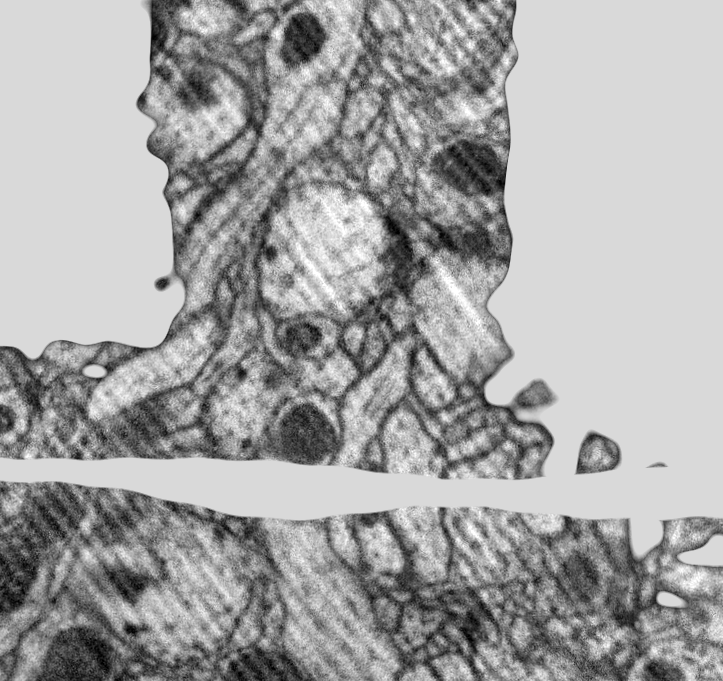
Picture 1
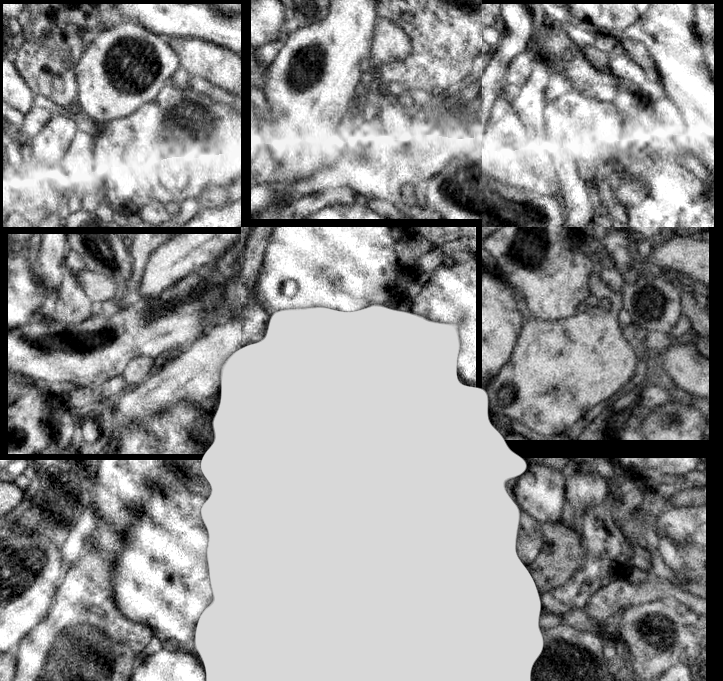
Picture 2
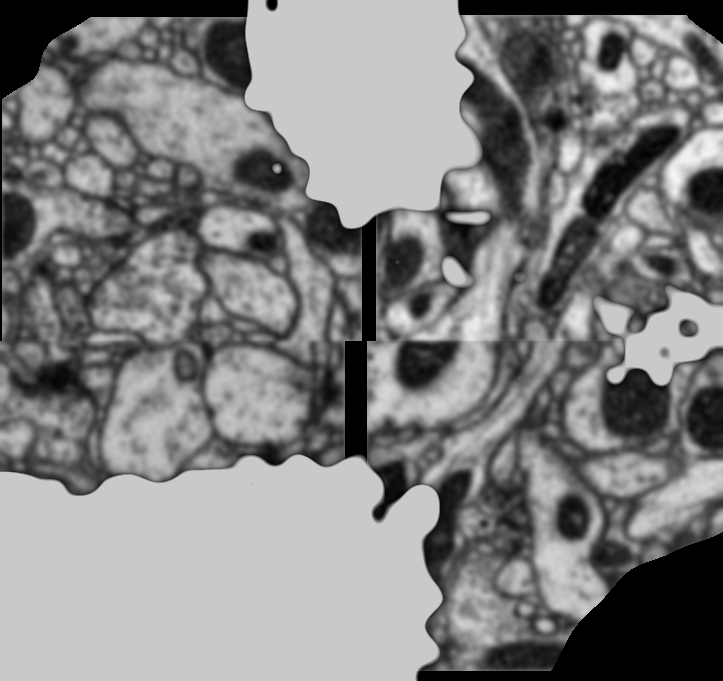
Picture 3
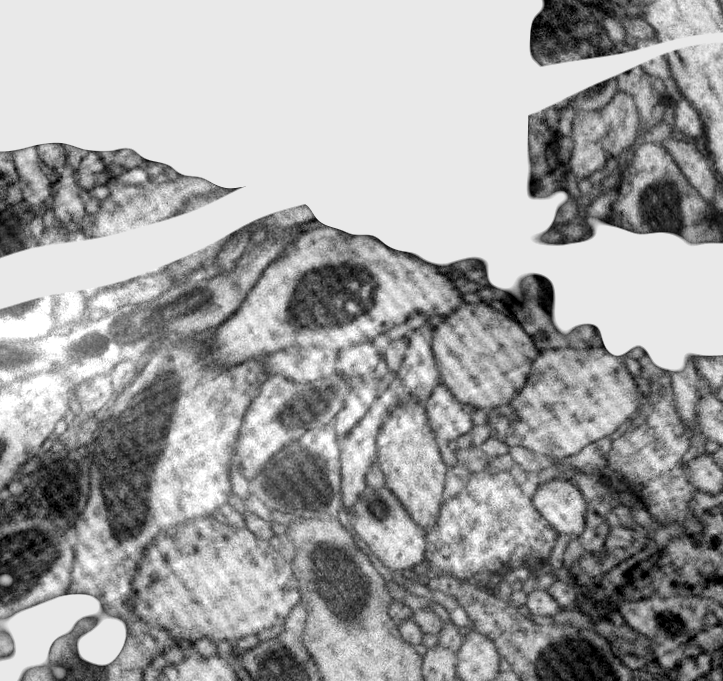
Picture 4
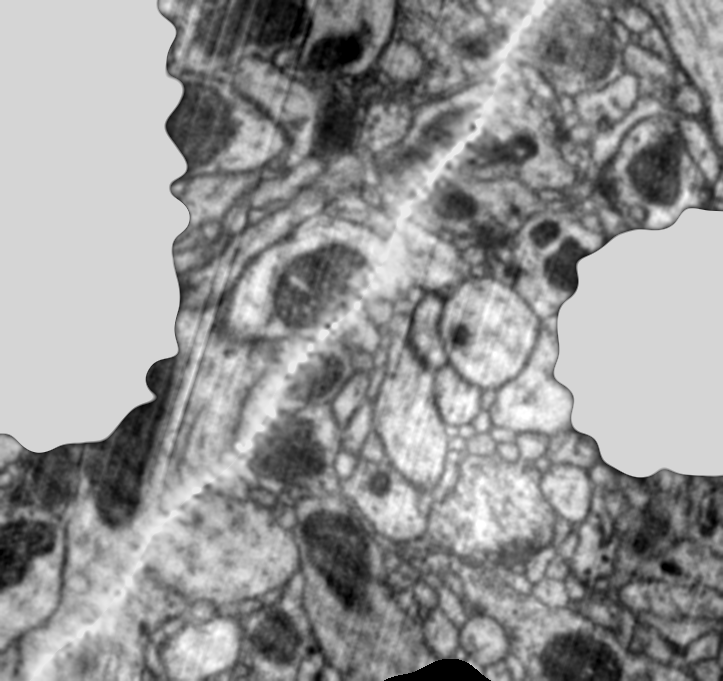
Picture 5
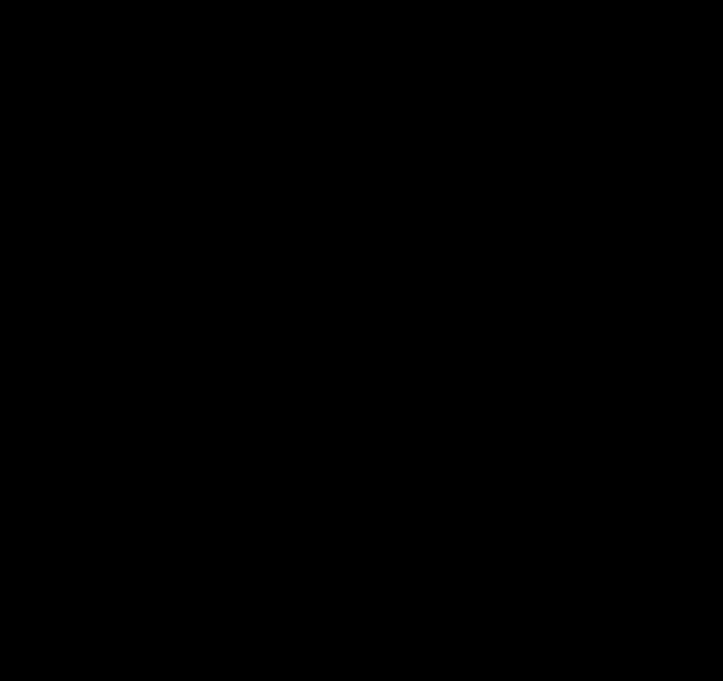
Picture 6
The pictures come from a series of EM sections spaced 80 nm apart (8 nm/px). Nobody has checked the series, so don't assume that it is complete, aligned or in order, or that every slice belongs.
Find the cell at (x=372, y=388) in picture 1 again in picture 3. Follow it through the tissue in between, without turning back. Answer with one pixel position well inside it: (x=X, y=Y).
(x=314, y=283)

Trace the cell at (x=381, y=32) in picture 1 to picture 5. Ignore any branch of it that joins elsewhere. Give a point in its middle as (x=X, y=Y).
(x=402, y=61)

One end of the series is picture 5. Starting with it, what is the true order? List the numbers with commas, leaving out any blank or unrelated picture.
5, 4, 3, 2, 1

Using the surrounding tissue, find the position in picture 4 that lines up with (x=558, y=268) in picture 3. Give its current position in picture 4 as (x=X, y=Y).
(x=169, y=316)

